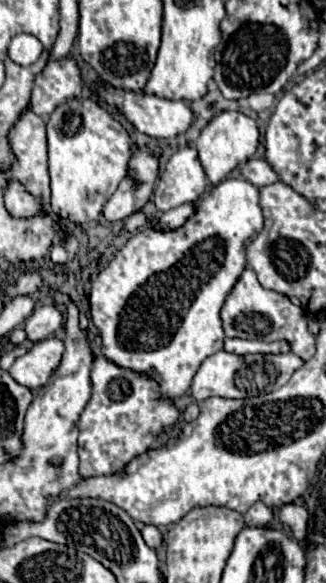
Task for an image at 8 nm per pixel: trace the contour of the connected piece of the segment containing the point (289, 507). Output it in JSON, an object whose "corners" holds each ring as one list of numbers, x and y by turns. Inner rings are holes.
{"corners":[[286,504,286,506,282,506,282,508,278,510,278,518,280,518,284,524,288,524,292,530,296,530,294,536,296,536,300,542,304,542,302,538,304,538,304,534,306,534,306,522,308,522,308,512,306,512,306,508,296,506,296,504]]}

